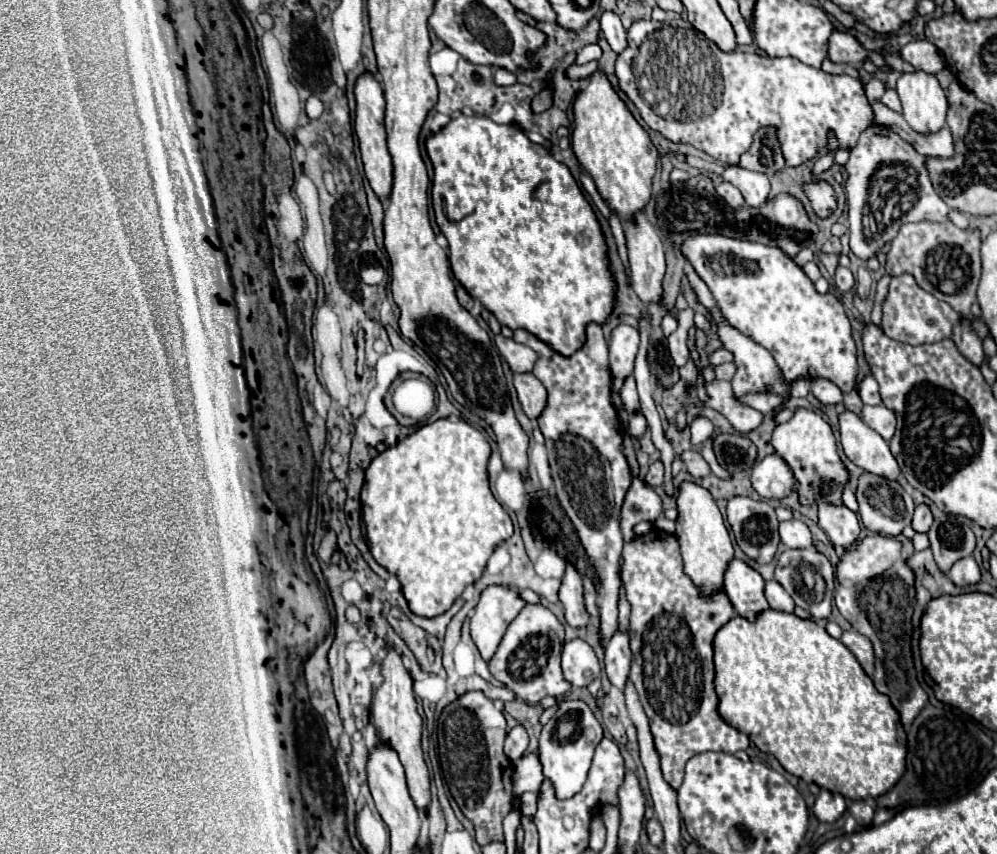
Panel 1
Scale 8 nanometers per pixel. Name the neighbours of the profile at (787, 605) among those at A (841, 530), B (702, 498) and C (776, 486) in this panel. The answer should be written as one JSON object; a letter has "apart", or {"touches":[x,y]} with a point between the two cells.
{"A":"apart","B":"apart","C":"apart"}

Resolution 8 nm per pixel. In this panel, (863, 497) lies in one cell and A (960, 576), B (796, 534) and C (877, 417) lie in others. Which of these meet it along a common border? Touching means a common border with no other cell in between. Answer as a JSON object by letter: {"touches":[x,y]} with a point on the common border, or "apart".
{"A":"apart","B":"apart","C":"apart"}

